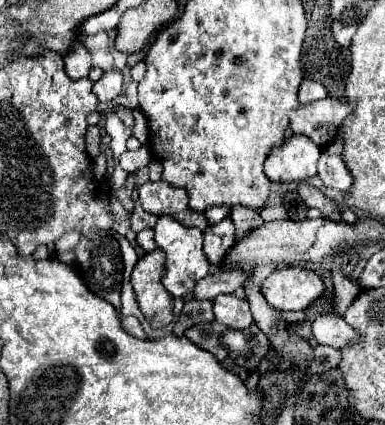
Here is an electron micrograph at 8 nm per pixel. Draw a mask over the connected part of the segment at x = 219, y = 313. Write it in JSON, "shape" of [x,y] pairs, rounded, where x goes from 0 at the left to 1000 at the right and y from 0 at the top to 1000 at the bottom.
{"shape":[[[569,694],[553,708],[558,755],[590,765],[595,774],[647,774],[657,765],[657,741],[647,732],[647,713],[616,704],[610,694]]]}

